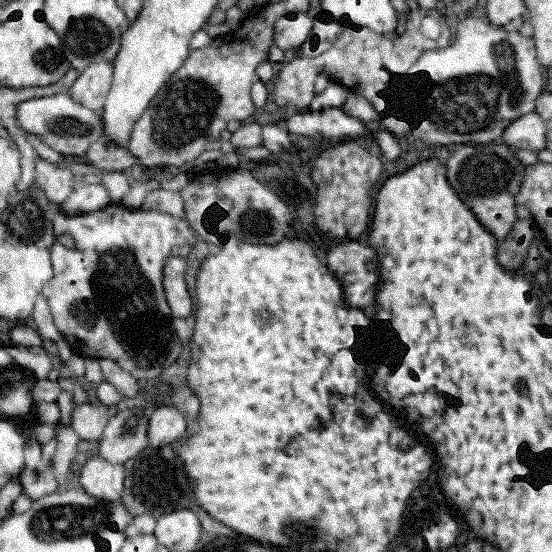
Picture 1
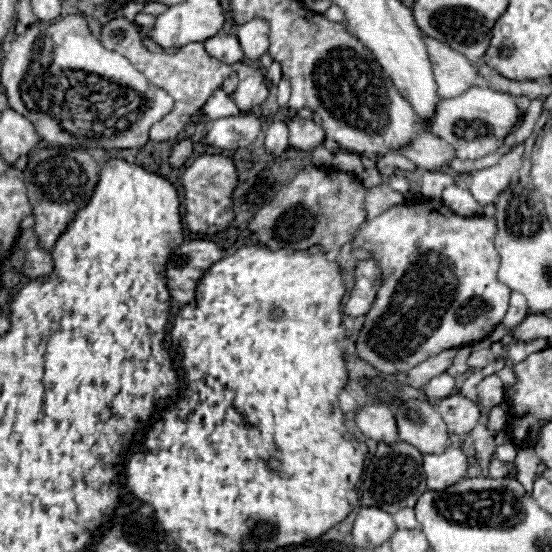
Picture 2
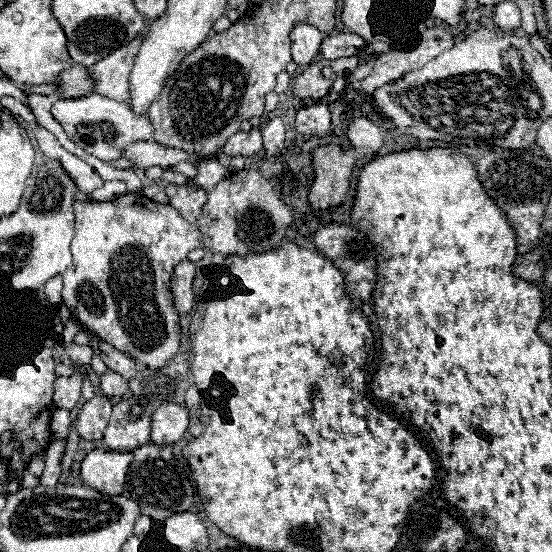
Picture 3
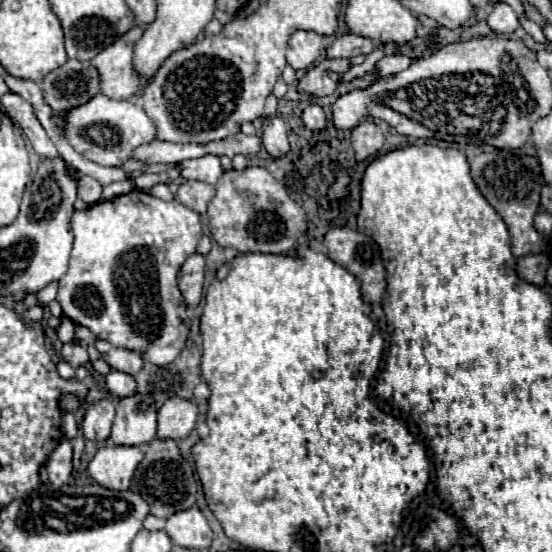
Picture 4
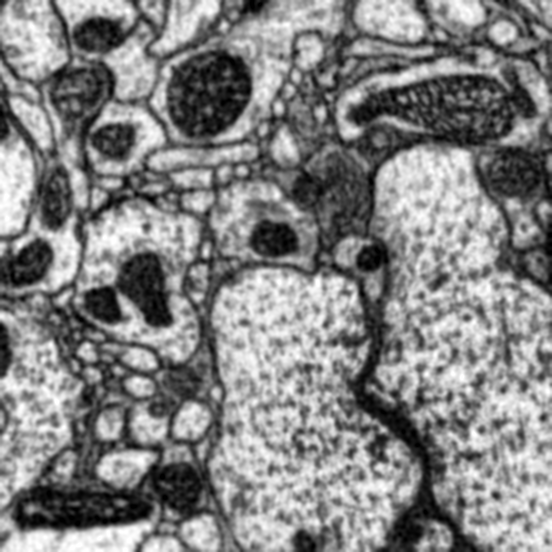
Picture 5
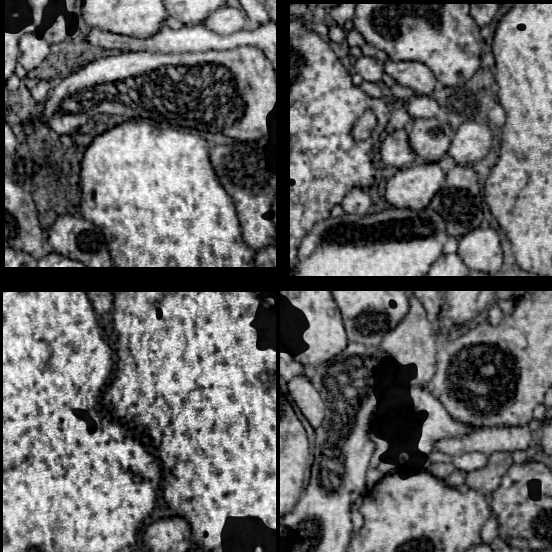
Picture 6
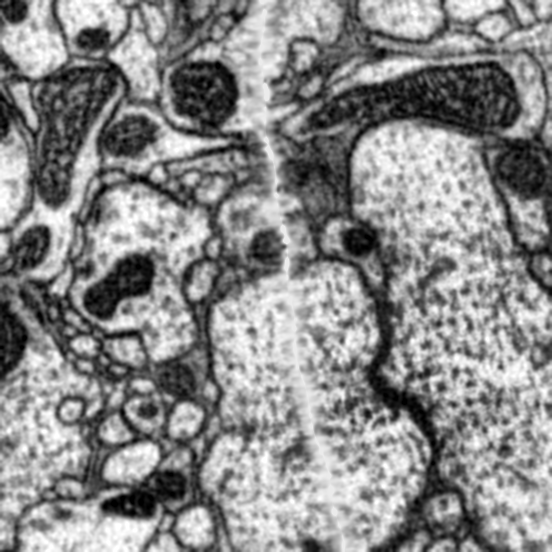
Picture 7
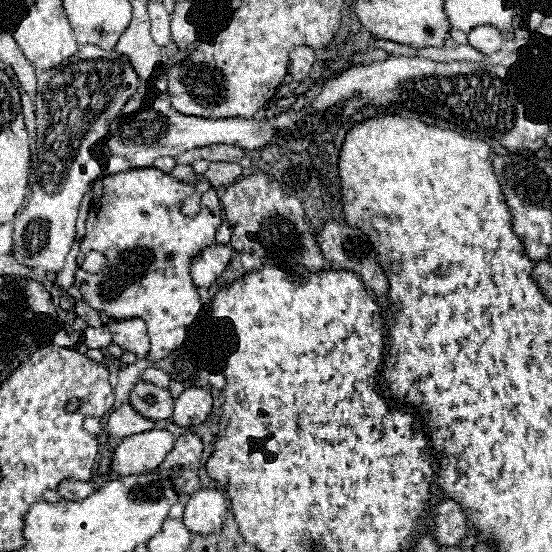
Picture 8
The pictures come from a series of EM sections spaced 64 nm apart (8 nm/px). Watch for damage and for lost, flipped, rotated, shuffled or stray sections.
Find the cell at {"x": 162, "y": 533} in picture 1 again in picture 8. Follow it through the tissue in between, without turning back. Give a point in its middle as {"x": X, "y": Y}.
{"x": 204, "y": 513}

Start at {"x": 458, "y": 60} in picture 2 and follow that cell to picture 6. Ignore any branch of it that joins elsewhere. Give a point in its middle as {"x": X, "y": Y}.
{"x": 412, "y": 346}

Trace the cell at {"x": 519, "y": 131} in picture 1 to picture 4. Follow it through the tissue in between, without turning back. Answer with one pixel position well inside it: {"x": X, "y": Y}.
{"x": 547, "y": 136}

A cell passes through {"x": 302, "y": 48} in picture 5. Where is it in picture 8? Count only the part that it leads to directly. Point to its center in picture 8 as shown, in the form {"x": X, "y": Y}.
{"x": 301, "y": 58}

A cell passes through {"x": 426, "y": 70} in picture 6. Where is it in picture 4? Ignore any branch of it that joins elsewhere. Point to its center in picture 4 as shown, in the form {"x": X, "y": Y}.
{"x": 118, "y": 359}

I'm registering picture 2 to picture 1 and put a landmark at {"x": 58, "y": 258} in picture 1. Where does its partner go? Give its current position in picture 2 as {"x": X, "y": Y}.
{"x": 495, "y": 261}

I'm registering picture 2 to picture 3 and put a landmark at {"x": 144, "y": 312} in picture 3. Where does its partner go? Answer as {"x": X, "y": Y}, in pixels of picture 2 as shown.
{"x": 401, "y": 316}

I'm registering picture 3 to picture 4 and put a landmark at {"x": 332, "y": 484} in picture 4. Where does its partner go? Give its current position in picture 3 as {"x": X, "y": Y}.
{"x": 335, "y": 484}

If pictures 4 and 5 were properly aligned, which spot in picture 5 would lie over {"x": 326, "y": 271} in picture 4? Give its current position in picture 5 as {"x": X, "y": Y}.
{"x": 329, "y": 278}

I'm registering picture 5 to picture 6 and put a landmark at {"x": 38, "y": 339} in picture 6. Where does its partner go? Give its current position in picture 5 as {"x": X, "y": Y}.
{"x": 307, "y": 327}

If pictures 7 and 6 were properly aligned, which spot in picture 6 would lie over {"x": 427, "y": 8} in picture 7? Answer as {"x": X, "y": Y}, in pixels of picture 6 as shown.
{"x": 156, "y": 7}

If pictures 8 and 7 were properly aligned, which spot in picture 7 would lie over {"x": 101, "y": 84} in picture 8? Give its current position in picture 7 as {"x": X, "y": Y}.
{"x": 96, "y": 92}

